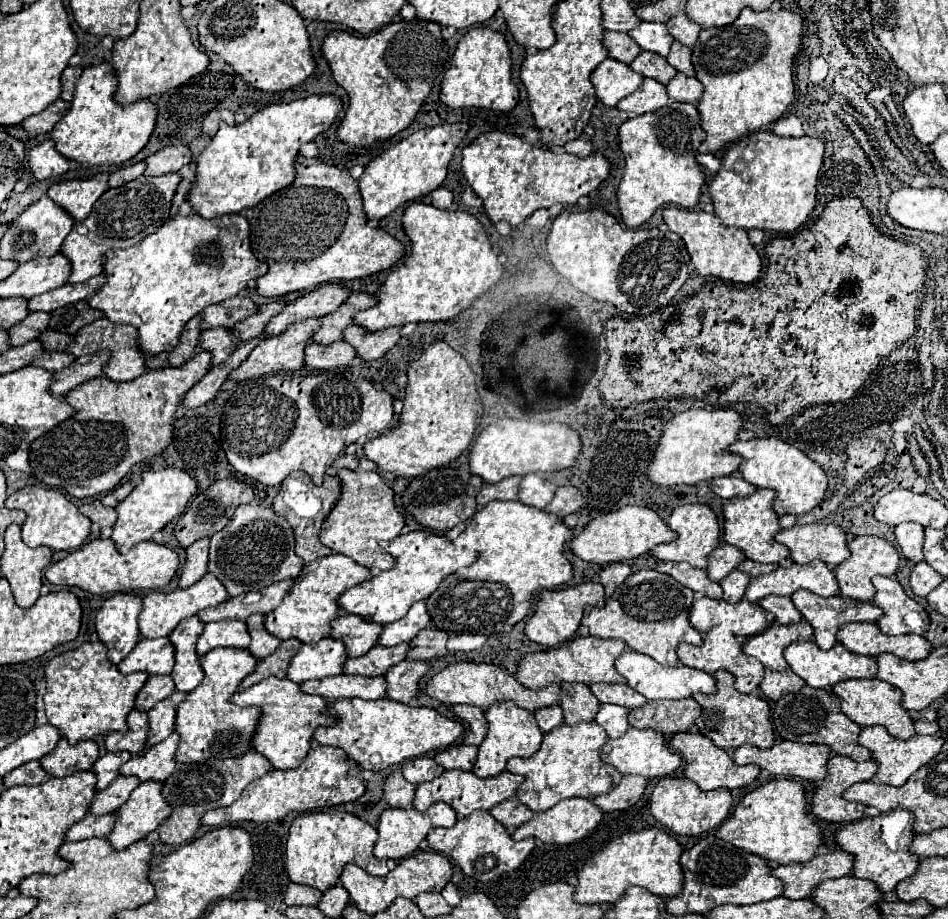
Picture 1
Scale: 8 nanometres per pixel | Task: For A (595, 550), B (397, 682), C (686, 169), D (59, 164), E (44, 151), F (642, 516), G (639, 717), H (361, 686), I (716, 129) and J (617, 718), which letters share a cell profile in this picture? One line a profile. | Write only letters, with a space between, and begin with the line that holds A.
A F
B
C
D E
G
H
I
J

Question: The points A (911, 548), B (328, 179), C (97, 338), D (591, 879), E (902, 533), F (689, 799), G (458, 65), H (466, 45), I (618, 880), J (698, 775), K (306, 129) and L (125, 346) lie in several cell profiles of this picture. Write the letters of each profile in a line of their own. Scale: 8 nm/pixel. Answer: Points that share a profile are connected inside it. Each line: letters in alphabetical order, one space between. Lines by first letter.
A E
B
C L
D I
F
G H
J
K

